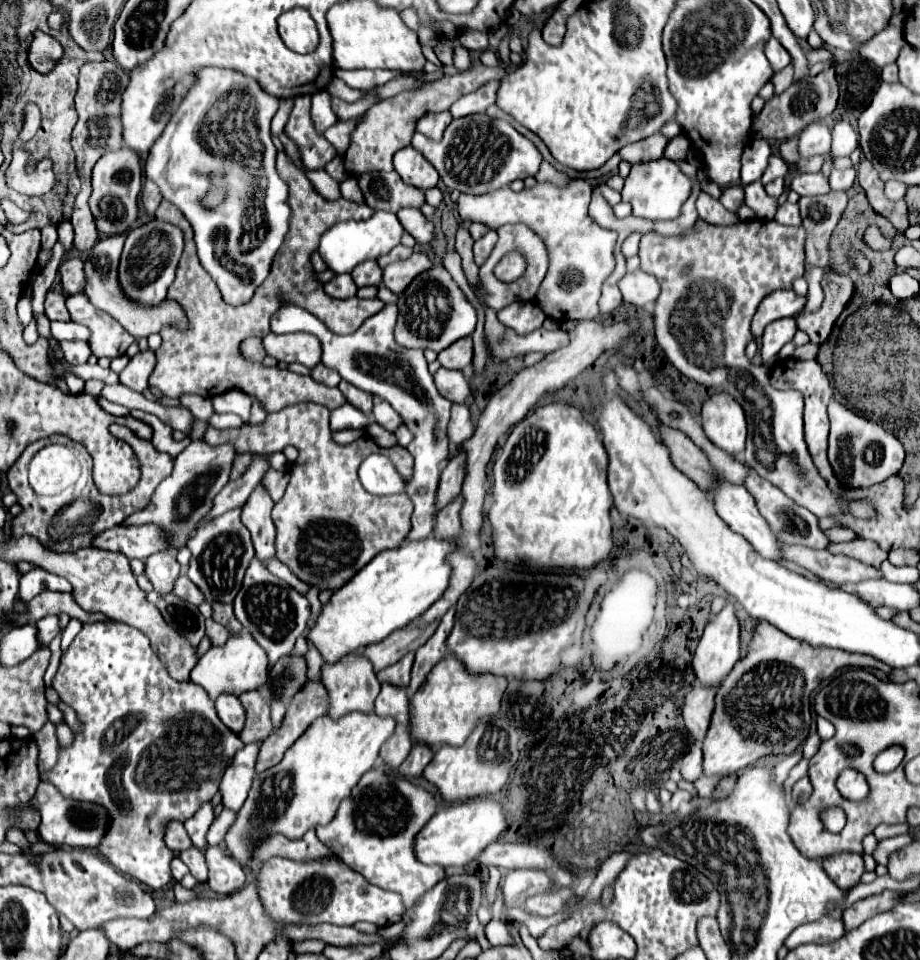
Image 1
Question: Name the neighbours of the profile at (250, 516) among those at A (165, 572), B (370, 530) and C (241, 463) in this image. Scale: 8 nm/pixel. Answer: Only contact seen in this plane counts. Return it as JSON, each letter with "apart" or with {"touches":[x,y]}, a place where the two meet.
{"A":"apart","B":{"touches":[275,529]},"C":"apart"}

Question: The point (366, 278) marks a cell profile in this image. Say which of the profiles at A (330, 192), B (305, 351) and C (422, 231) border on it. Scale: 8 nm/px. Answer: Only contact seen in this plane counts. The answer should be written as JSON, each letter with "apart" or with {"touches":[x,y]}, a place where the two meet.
{"A":"apart","B":"apart","C":"apart"}

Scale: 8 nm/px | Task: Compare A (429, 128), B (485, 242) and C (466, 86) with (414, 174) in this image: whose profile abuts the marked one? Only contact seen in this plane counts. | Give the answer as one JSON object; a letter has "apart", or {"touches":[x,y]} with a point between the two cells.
{"A":"apart","B":"apart","C":{"touches":[394,155]}}

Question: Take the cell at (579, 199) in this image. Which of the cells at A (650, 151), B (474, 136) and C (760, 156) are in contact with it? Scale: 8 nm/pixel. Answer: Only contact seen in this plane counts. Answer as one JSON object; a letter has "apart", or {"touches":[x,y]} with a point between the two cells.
{"A":"apart","B":{"touches":[485,192]},"C":"apart"}

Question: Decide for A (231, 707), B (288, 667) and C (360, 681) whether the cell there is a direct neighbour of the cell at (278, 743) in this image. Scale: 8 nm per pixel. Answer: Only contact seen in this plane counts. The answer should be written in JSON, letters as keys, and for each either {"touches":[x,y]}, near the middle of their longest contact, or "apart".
{"A":"apart","B":{"touches":[297,692]},"C":{"touches":[328,694]}}

